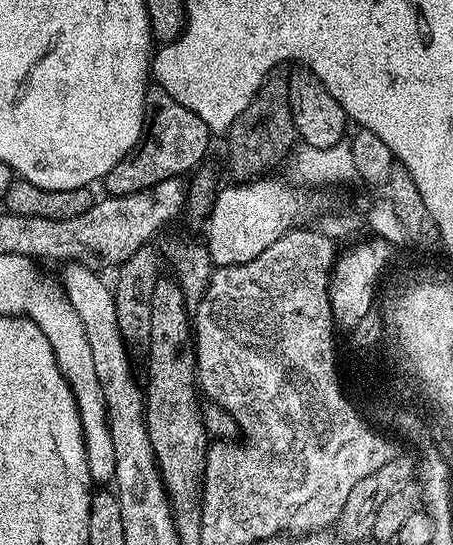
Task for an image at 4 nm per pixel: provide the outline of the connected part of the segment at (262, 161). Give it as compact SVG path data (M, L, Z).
M278 67L270 71L269 77L261 85L257 97L247 107L247 111L243 111L243 115L239 115L239 119L233 128L227 134L229 140L229 169L234 173L238 182L256 181L258 177L264 177L272 174L273 169L281 160L288 158L294 152L295 144L298 140L297 128L293 122L291 115L291 103L289 102L289 74L290 70L285 67Z

